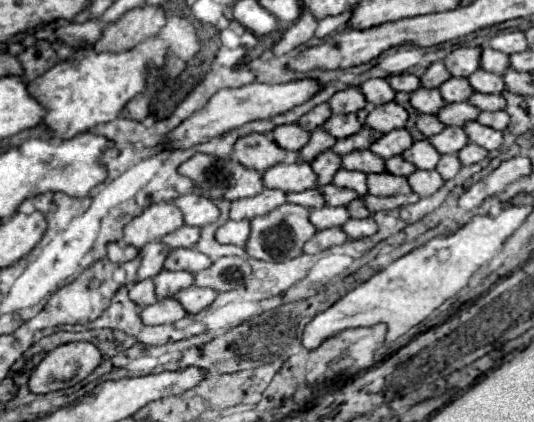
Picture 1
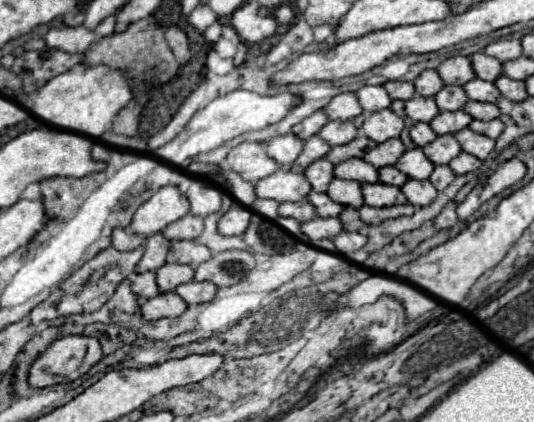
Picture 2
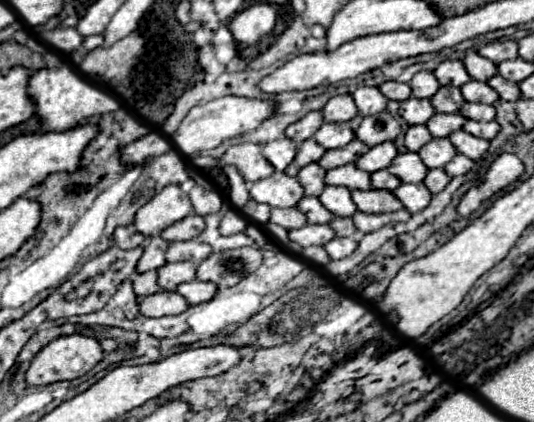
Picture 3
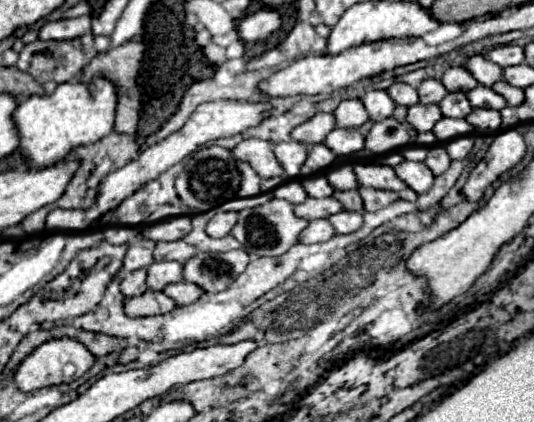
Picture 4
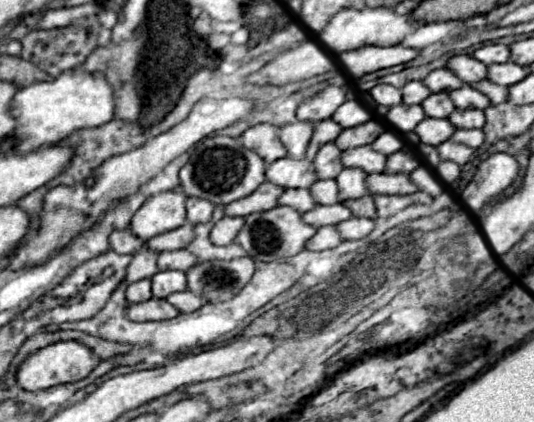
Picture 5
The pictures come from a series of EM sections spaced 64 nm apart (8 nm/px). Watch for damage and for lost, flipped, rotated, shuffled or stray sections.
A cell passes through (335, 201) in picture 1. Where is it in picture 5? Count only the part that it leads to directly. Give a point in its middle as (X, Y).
(325, 193)

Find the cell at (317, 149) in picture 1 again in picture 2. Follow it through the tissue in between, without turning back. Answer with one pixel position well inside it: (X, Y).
(315, 149)

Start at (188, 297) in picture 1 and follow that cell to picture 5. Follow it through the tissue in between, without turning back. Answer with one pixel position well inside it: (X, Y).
(185, 302)

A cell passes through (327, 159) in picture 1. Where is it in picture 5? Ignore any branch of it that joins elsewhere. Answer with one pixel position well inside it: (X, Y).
(327, 163)

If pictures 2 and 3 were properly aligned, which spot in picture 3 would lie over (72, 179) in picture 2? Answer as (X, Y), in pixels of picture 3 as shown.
(76, 178)

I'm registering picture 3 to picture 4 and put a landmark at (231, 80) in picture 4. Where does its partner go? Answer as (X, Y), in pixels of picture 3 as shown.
(221, 84)

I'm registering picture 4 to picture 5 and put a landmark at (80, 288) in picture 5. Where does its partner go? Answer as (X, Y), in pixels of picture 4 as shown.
(73, 280)

